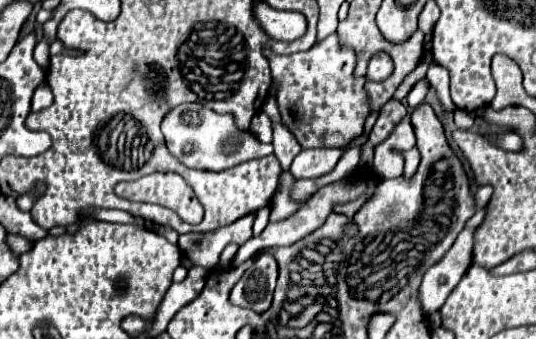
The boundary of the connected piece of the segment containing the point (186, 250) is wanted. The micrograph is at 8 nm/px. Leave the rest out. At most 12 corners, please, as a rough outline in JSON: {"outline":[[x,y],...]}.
{"outline":[[255,214],[207,234],[179,236],[179,248],[195,266],[211,270],[231,242],[245,244]]}

